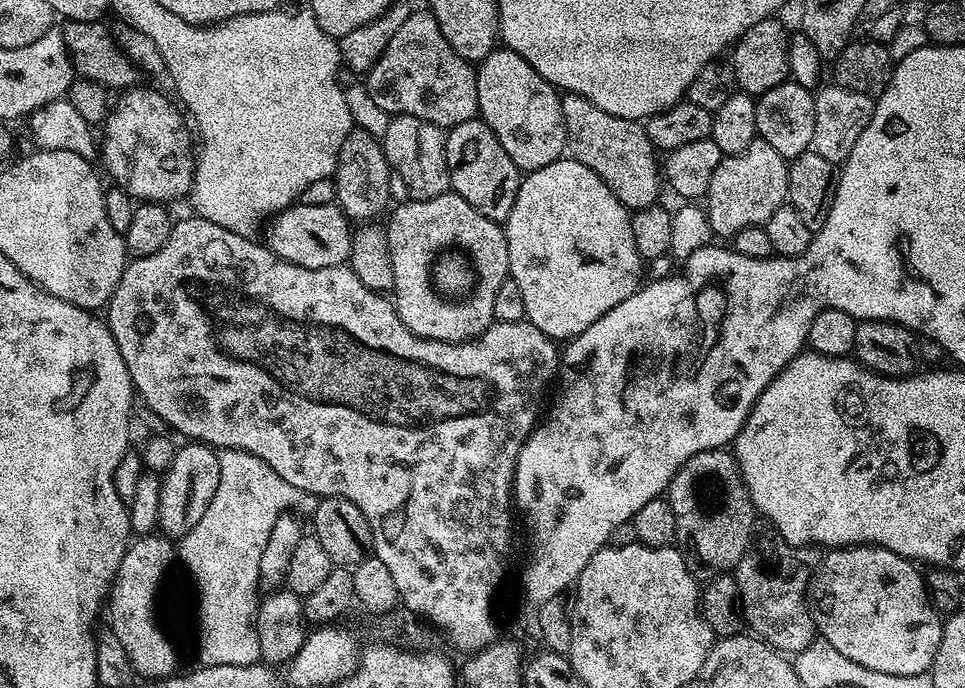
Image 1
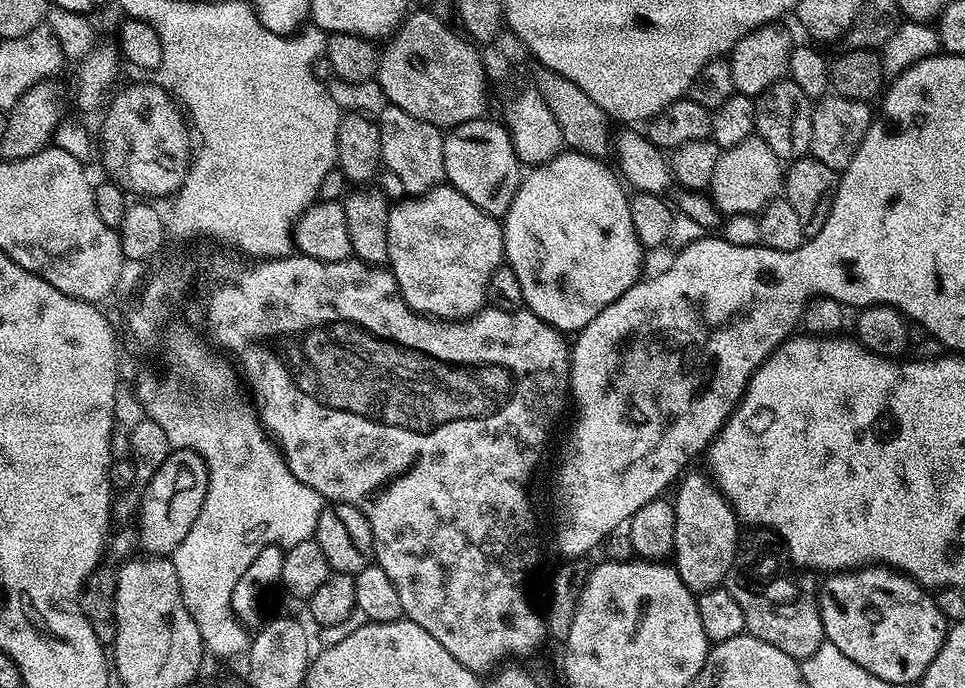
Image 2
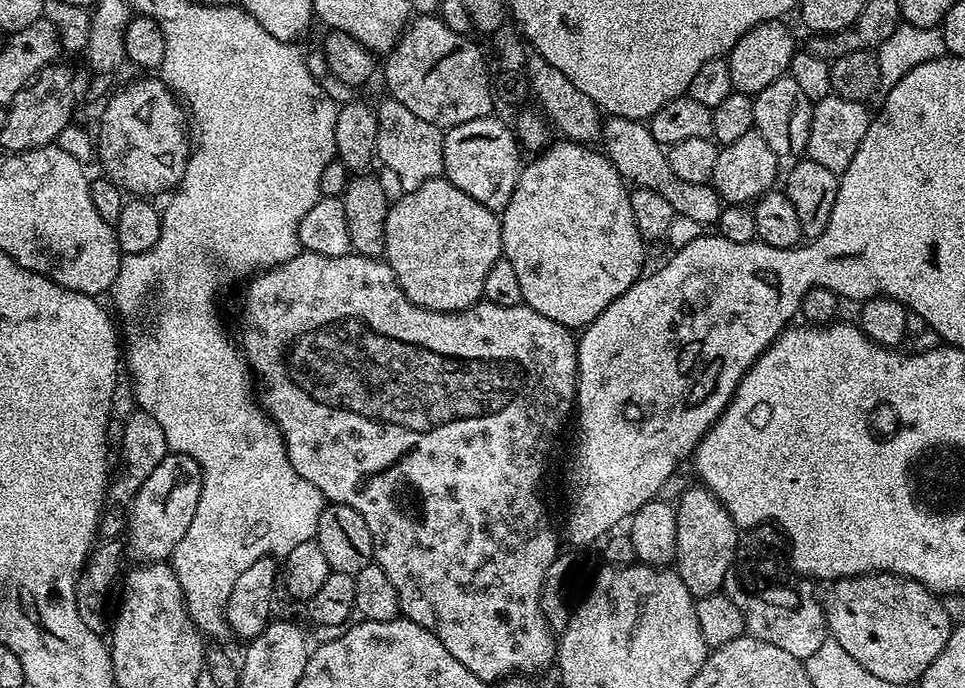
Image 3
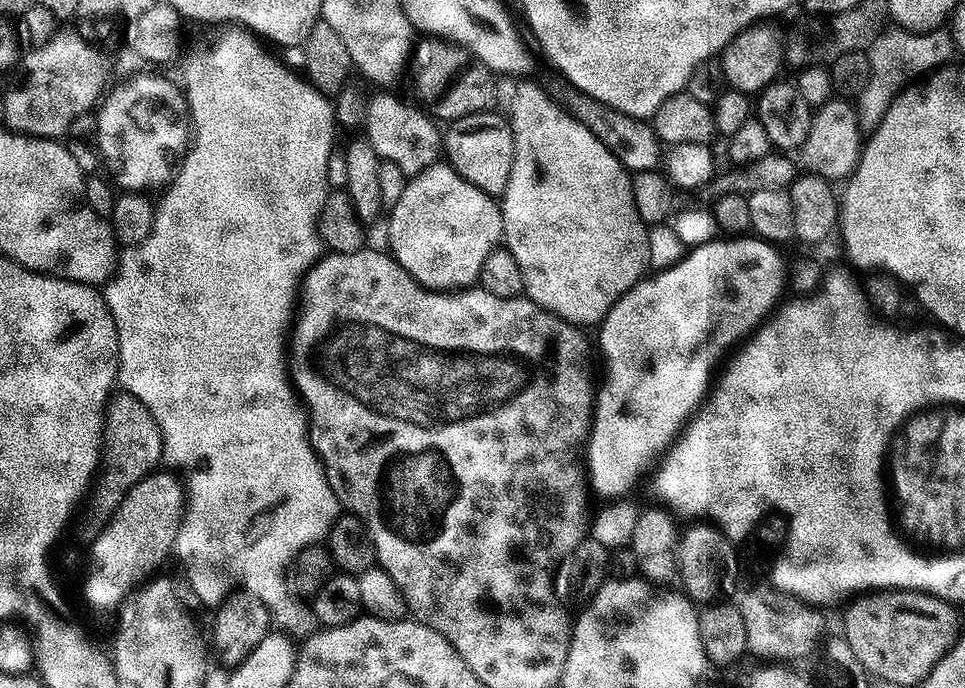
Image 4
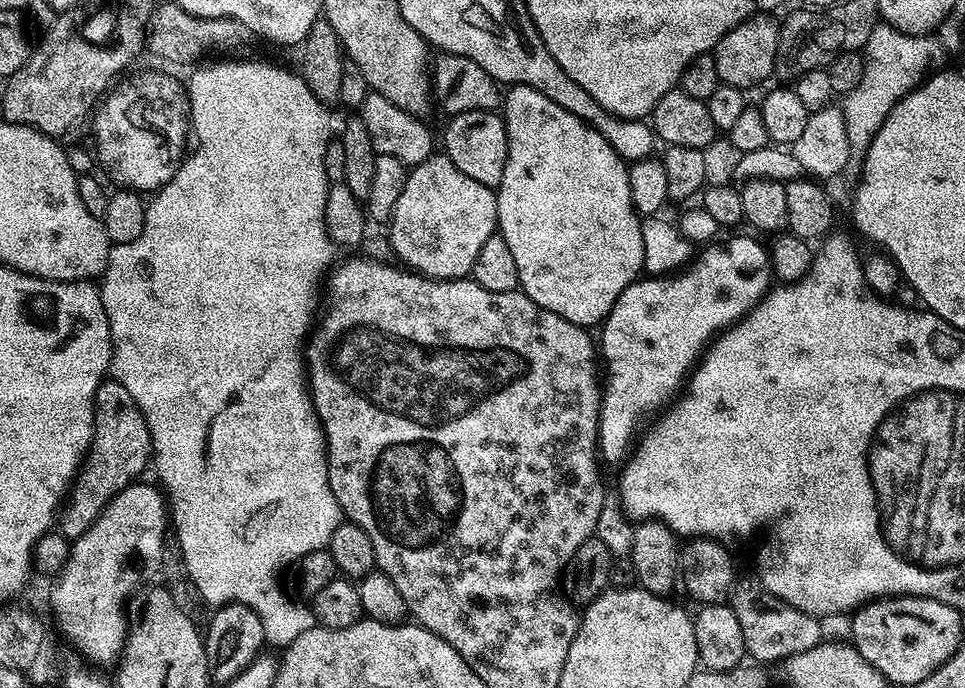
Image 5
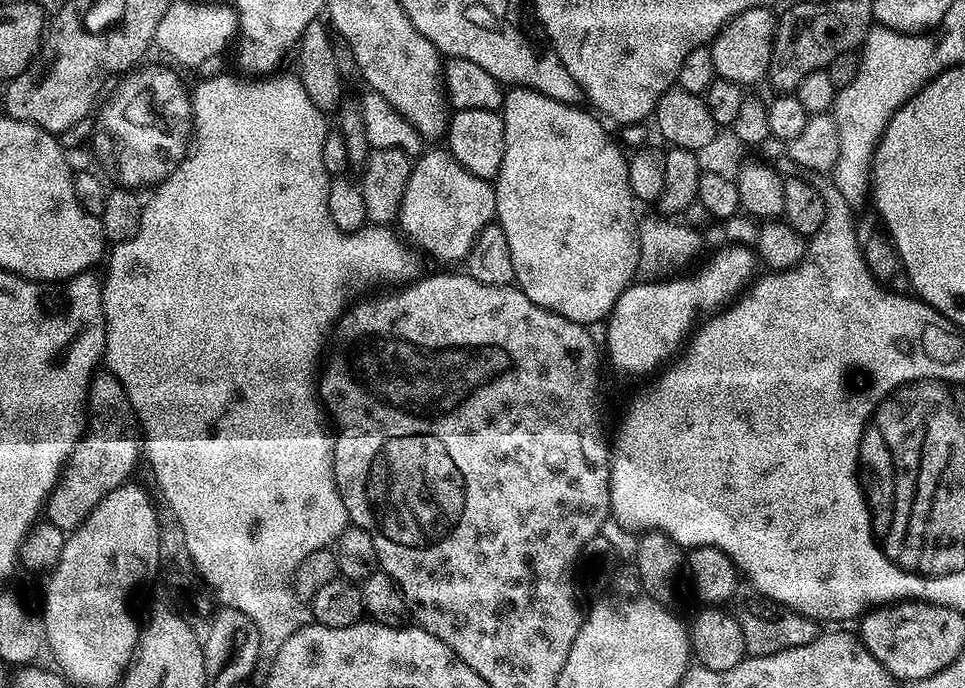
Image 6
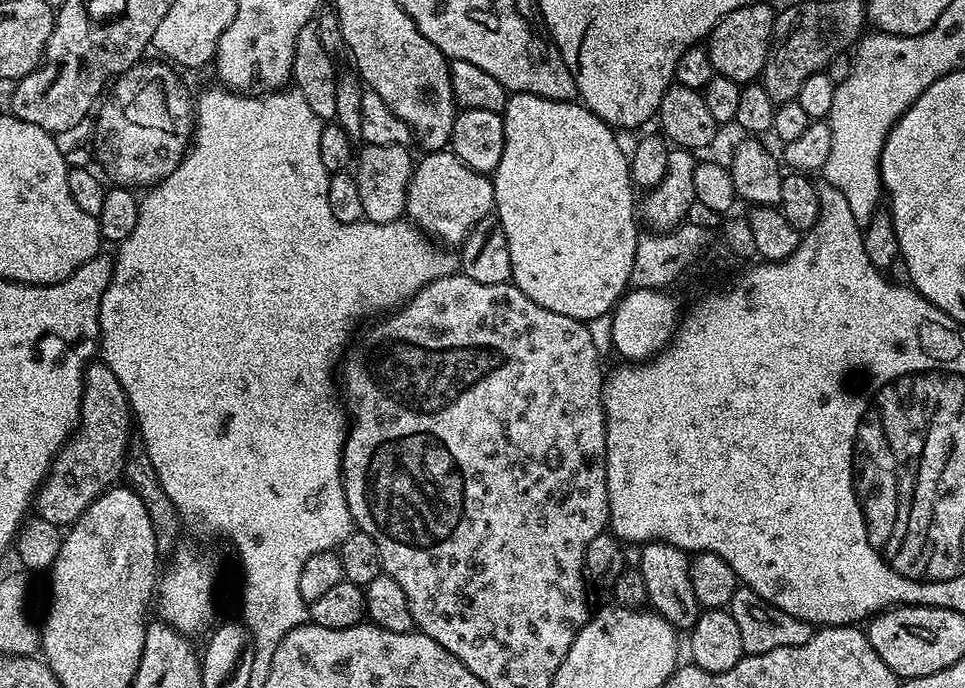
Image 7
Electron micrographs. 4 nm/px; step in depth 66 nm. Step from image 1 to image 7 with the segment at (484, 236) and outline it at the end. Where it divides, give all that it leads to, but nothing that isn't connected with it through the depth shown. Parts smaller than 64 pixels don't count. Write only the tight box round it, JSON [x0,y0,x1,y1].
[407,150,496,246]

